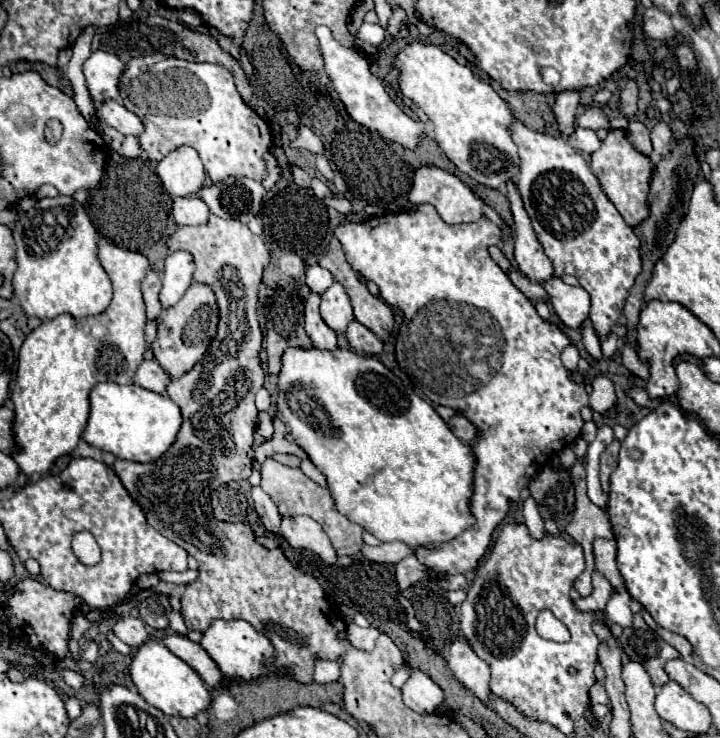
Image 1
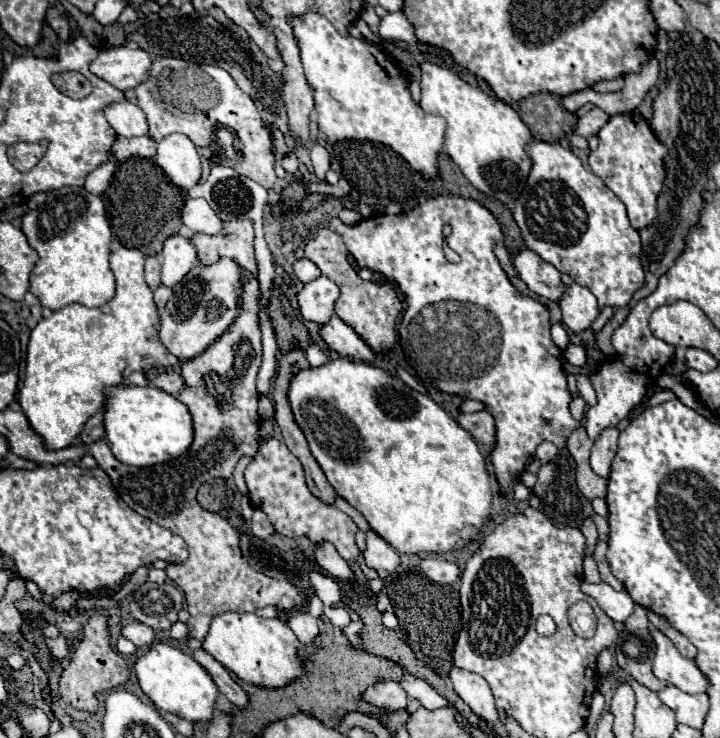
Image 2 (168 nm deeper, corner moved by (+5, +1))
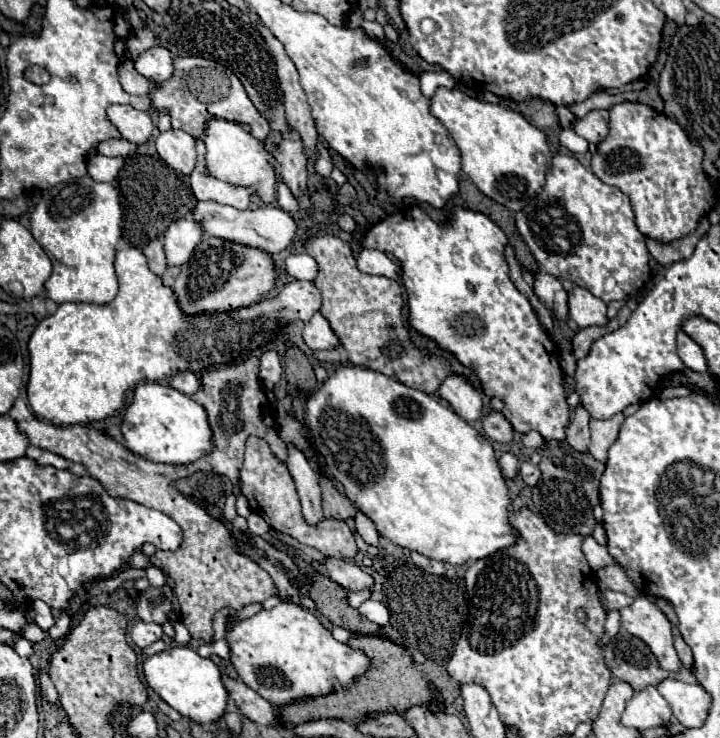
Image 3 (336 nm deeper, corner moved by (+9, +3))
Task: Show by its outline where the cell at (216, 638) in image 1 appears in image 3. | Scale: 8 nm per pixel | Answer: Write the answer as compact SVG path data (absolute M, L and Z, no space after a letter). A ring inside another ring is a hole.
M281 602L275 608L261 610L251 618L243 618L243 620L227 618L225 624L227 624L225 640L231 650L231 664L239 672L239 678L251 690L255 690L259 696L263 696L267 702L275 706L283 706L299 698L319 696L319 694L329 694L331 690L339 690L341 686L353 682L369 668L369 658L361 650L351 650L347 644L337 642L331 636L331 632L309 610L303 610L297 604Z

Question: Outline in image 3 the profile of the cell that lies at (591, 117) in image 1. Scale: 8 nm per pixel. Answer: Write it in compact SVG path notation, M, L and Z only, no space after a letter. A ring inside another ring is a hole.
M591 110L589 114L585 114L583 118L579 118L573 126L573 130L583 136L587 142L591 144L599 144L605 136L607 136L607 118L609 112L607 110Z

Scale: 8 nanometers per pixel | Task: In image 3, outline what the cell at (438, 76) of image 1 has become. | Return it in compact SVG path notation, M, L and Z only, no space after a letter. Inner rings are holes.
M439 86L431 98L431 114L439 118L443 126L449 130L449 134L453 136L461 152L461 170L471 178L471 182L485 196L507 206L509 210L521 210L525 206L525 200L535 196L539 186L543 186L547 166L551 166L551 150L545 134L539 128L531 126L519 112L513 112L499 104L489 104L471 98L461 90L447 90L445 86Z

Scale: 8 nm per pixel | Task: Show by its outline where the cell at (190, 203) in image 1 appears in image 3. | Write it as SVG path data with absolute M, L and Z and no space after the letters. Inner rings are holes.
M197 202L197 206L193 208L193 220L201 224L203 232L215 238L223 238L241 246L249 246L249 248L259 248L259 250L267 250L271 254L275 252L283 252L289 242L295 236L295 228L297 224L293 222L293 218L283 212L281 208L273 208L273 206L263 206L257 210L235 210L233 206L223 206L217 202Z

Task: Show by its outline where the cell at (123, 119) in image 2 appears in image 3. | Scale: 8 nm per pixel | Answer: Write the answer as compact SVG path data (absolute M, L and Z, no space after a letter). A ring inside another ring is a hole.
M109 106L107 108L107 118L117 126L121 136L133 144L145 144L153 132L153 118L149 112L135 110L133 106Z

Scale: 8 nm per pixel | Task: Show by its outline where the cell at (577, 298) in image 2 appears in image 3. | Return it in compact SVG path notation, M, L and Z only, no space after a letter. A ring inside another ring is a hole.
M575 286L569 292L569 318L579 326L603 326L607 322L607 304L601 298L595 298L589 290Z

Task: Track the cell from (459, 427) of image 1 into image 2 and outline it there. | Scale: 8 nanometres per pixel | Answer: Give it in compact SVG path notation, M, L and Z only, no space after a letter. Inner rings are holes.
M473 412L461 414L457 420L479 444L493 446L495 444L495 420L489 412Z

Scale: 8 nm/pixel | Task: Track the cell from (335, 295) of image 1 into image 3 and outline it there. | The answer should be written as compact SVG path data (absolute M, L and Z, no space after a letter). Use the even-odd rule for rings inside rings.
M125 248L115 254L115 272L119 278L119 292L109 304L85 304L85 302L65 302L59 304L57 312L43 318L29 340L29 360L31 372L27 382L29 408L53 426L71 424L91 424L113 416L129 388L139 382L157 382L169 378L177 372L203 372L213 364L233 362L241 352L255 352L265 346L275 330L287 322L303 320L309 322L311 316L321 308L321 290L313 282L289 282L275 298L257 302L235 314L199 314L193 318L183 318L179 304L175 302L173 290L161 284L161 278L151 274L147 268L147 258L137 248Z

